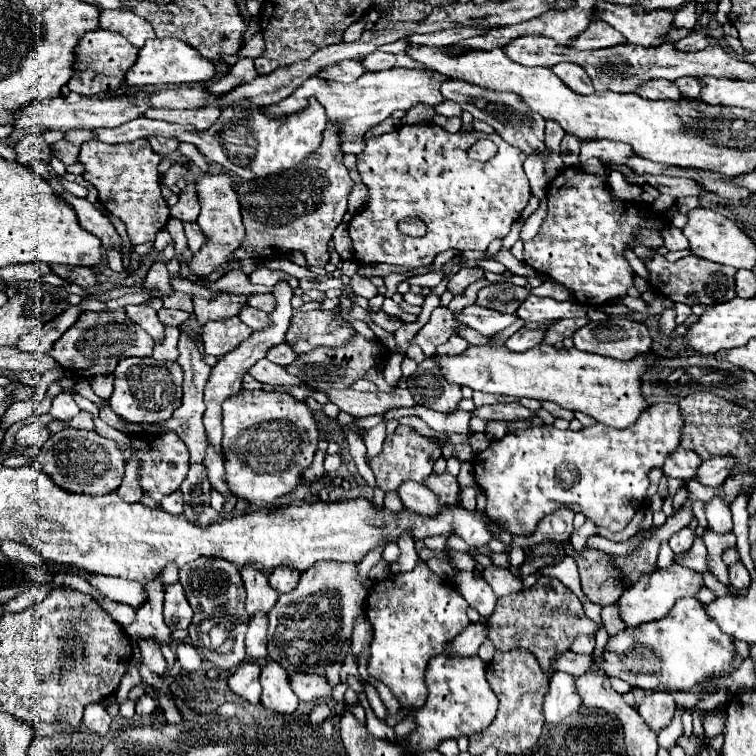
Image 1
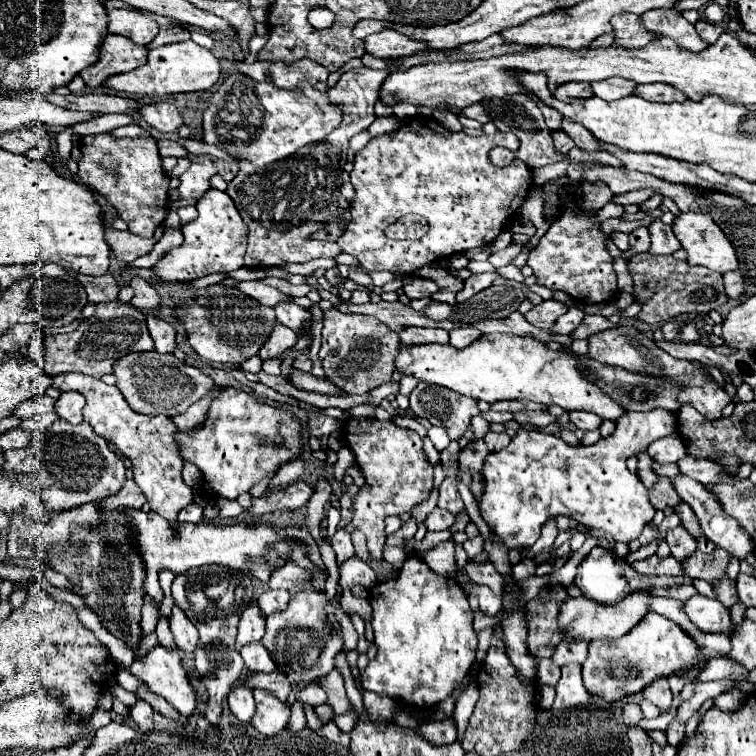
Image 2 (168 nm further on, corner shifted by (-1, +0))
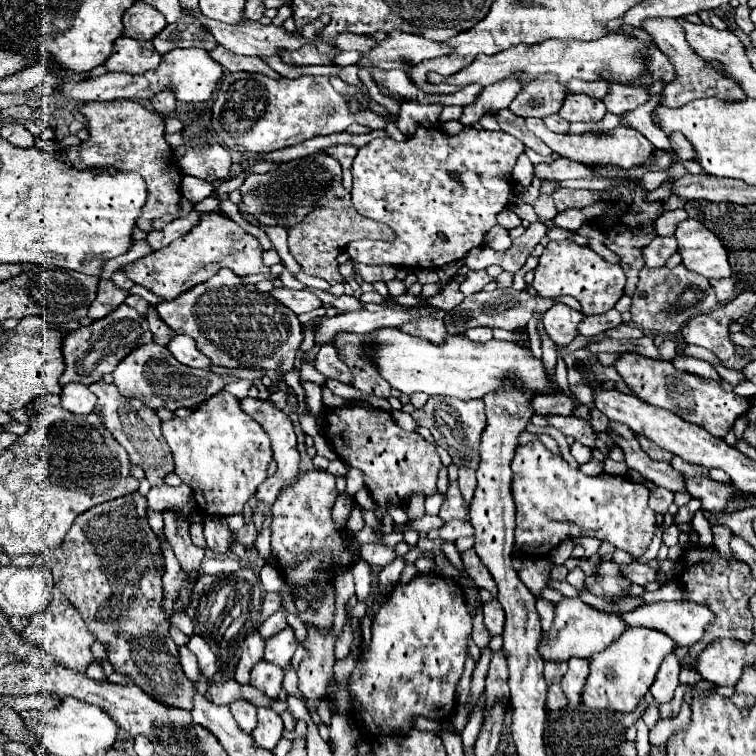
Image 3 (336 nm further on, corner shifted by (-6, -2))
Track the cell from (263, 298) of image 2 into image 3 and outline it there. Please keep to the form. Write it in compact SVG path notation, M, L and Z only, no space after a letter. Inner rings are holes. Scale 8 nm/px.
M274 288L270 290L276 300L280 300L284 306L288 306L294 314L312 312L322 306L322 302L308 290L290 290L290 288Z

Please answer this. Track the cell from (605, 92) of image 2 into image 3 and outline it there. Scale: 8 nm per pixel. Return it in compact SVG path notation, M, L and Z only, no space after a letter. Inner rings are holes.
M572 80L568 82L566 92L578 92L578 94L588 94L592 98L606 98L606 94L610 92L610 82L604 80L594 80L594 82L584 82L584 80Z

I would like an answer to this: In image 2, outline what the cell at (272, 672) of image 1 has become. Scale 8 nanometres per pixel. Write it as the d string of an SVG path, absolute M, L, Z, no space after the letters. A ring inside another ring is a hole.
M253 690L253 696L257 712L251 718L251 726L263 736L279 734L289 722L289 706L265 690Z

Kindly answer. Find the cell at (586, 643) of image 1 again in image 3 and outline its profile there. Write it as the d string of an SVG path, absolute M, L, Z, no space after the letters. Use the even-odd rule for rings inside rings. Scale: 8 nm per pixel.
M546 662L544 664L544 678L548 684L552 682L560 682L560 678L566 674L568 670L568 662Z

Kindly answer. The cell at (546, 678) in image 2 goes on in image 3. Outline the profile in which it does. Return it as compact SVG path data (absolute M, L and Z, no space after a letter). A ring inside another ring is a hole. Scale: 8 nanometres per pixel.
M550 684L548 686L548 710L560 710L564 706L566 706L566 698L564 698L560 684Z

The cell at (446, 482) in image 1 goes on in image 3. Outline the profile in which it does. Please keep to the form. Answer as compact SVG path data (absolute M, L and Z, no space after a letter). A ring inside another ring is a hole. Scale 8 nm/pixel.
M450 482L448 492L446 492L446 500L444 500L438 516L440 516L444 522L448 522L448 520L452 520L452 518L468 520L468 504L466 504L466 500L464 500L462 494L460 494L458 482Z

